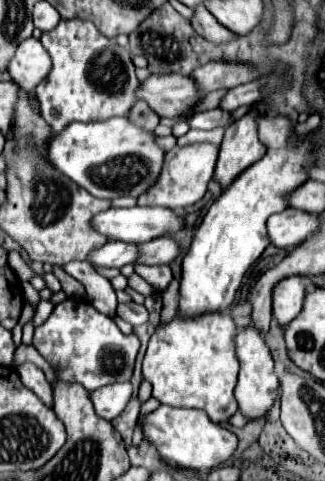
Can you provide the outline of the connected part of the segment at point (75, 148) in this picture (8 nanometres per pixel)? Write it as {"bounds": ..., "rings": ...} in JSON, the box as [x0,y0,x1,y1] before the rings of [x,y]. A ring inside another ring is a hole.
{"bounds":[47,117,165,199],"rings":[[[109,117],[93,123],[69,123],[61,133],[47,139],[47,163],[87,189],[93,197],[115,199],[121,195],[139,197],[161,171],[165,151],[155,143],[153,133],[129,125],[127,117]]]}

